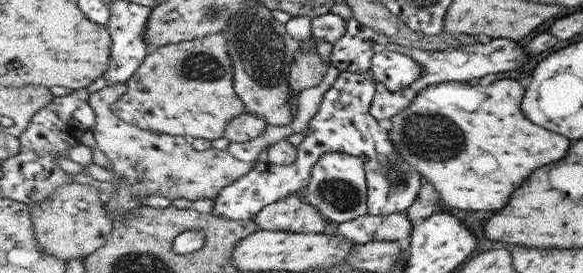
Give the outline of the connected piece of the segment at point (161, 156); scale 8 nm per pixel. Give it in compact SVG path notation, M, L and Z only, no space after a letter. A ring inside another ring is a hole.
M126 82L103 85L100 91L91 93L89 99L95 120L95 128L91 130L93 137L98 149L112 161L112 168L108 170L118 175L118 180L111 182L118 193L105 199L114 223L121 220L126 210L144 206L138 201L149 195L160 194L170 200L184 197L192 202L196 199L214 200L219 189L234 183L253 168L253 163L234 159L227 149L218 150L212 147L206 151L196 151L187 137L140 129L121 120L111 106L123 95L126 88Z

